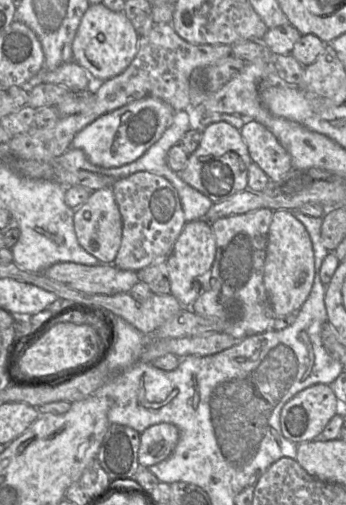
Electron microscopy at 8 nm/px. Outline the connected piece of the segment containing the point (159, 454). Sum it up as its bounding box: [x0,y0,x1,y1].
[138,423,179,467]

